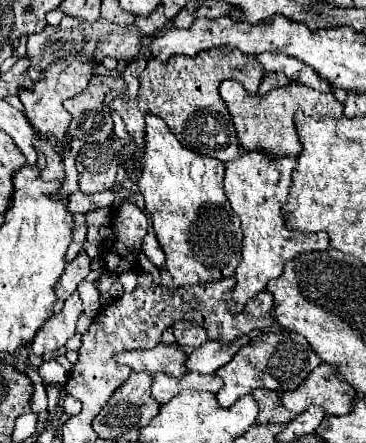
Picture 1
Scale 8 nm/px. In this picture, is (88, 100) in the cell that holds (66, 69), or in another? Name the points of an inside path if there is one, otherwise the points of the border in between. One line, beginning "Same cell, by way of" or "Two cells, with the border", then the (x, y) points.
Two cells, with the border (73, 139), (69, 133), (72, 115), (64, 108), (63, 103), (67, 99), (84, 92), (90, 80), (95, 76)

